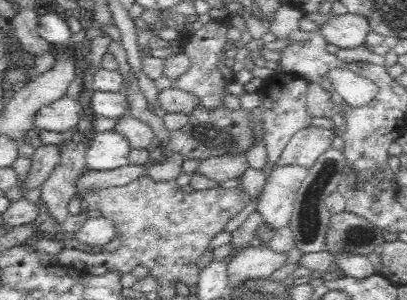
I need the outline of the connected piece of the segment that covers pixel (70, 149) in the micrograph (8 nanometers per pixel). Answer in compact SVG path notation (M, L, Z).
M62 142L58 144L61 150L61 159L57 167L52 169L51 175L41 185L41 197L49 209L49 215L64 231L65 220L70 216L67 205L73 198L75 179L81 175L86 167L86 150L77 148L75 144Z

